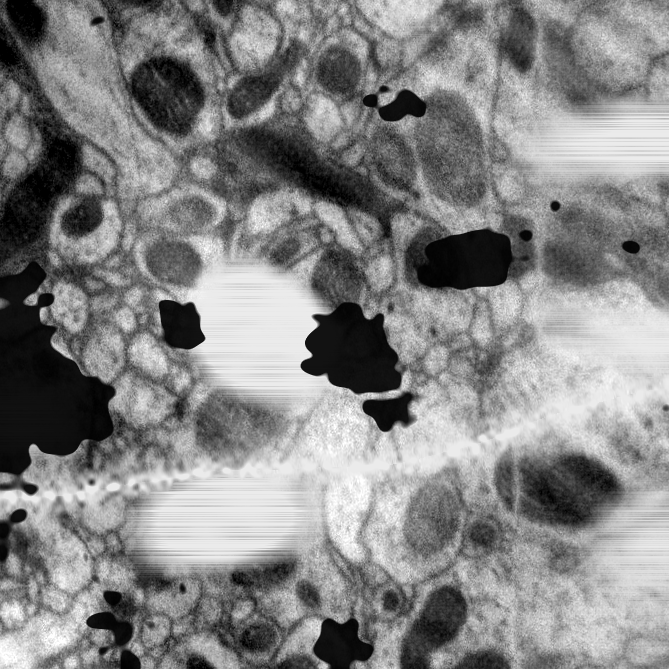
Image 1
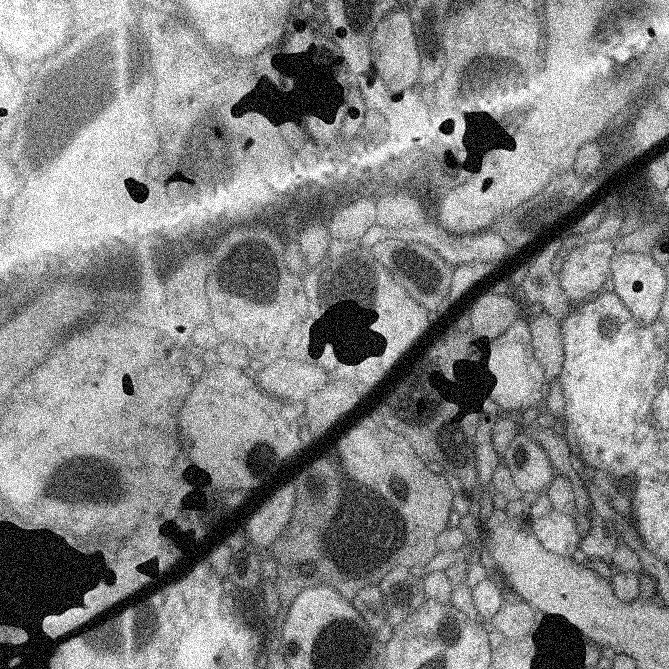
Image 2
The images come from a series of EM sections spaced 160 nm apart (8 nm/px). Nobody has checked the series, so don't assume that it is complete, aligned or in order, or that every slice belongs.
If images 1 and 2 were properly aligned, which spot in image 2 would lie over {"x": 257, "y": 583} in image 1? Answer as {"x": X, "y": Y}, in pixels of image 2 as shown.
{"x": 387, "y": 550}

